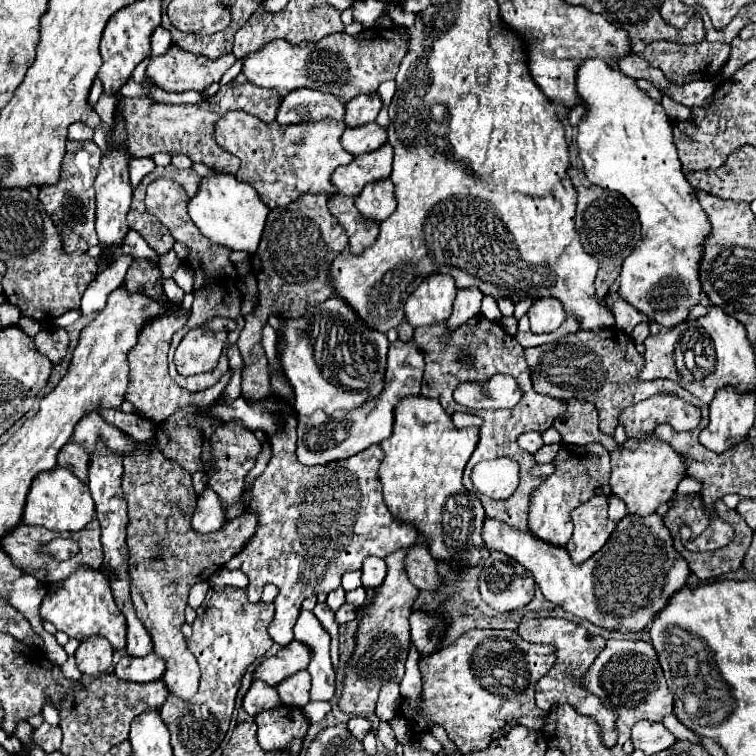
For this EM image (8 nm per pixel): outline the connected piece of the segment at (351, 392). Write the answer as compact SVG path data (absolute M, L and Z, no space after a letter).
M333 296L323 304L309 306L305 316L297 320L270 316L268 323L285 334L283 368L295 390L295 410L299 414L311 416L315 410L327 414L335 410L351 412L351 408L359 408L383 392L389 350L387 336L365 326L341 298Z

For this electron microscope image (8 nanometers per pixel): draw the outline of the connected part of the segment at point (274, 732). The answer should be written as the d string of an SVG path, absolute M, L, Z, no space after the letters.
M281 706L271 712L255 716L257 738L263 750L289 750L289 744L297 736L307 736L307 720L299 708Z

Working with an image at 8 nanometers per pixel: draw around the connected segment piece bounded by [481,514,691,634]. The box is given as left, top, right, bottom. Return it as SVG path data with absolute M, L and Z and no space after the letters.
M627 514L619 520L607 544L581 566L571 562L565 548L541 542L529 532L517 532L499 520L487 518L481 536L487 550L499 550L525 566L549 602L577 618L621 634L641 632L653 620L655 612L667 604L667 598L685 586L691 576L687 562L675 552L671 534L659 514L647 518Z

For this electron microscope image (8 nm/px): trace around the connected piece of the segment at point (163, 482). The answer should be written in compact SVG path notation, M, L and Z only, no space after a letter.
M155 438L135 442L135 450L125 456L123 492L129 504L129 580L131 598L139 620L151 632L155 654L167 662L163 682L169 692L189 700L197 692L199 666L195 656L187 650L181 626L185 622L185 608L189 590L197 582L207 582L217 568L223 568L241 548L251 540L257 530L257 516L247 510L237 520L225 522L213 534L197 534L191 530L191 516L195 510L195 490L191 474L183 472L179 464L171 464L155 448Z

